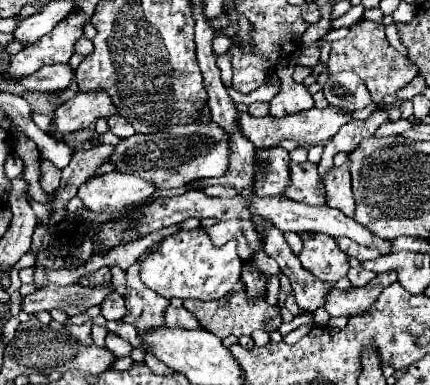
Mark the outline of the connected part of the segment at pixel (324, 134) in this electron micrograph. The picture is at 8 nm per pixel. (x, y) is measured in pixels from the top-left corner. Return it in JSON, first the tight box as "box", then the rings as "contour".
{"box":[239,106,353,148],"contour":[[[327,106],[325,110],[311,108],[311,110],[305,110],[305,112],[299,112],[299,114],[289,114],[289,116],[285,116],[285,118],[271,118],[271,116],[253,118],[253,116],[249,116],[249,114],[239,114],[239,128],[241,128],[241,132],[243,132],[257,148],[279,146],[281,140],[297,140],[299,144],[305,144],[305,146],[317,146],[317,144],[329,142],[329,140],[339,132],[339,128],[345,126],[347,122],[351,122],[351,120],[353,120],[351,112],[345,112],[345,110]]]}

